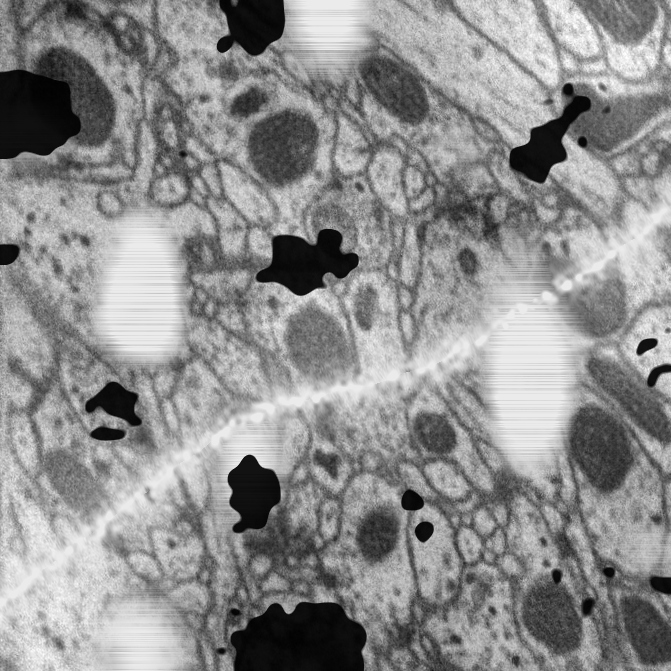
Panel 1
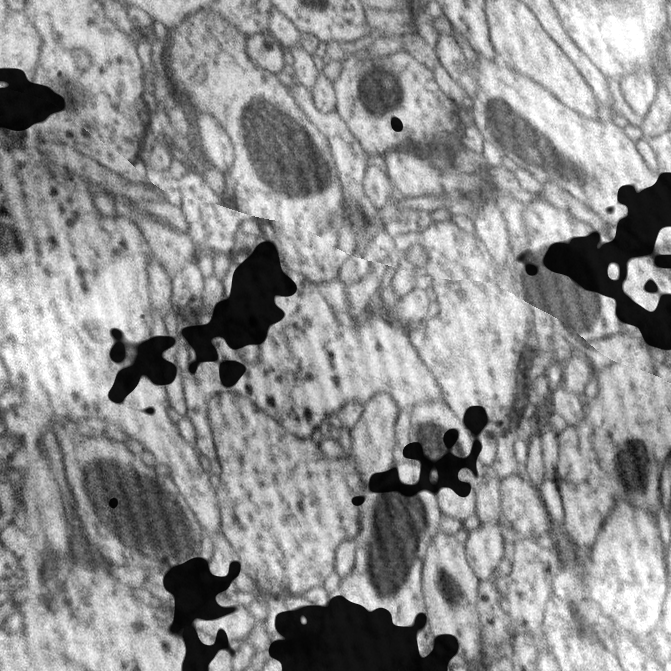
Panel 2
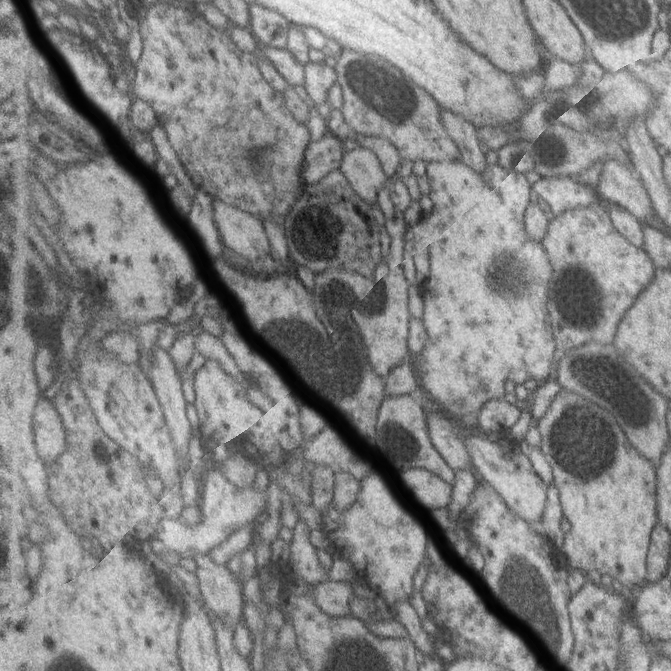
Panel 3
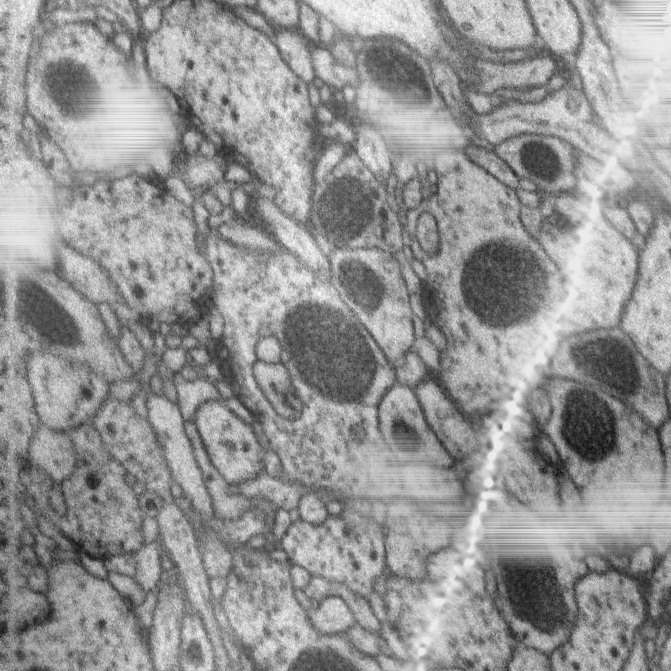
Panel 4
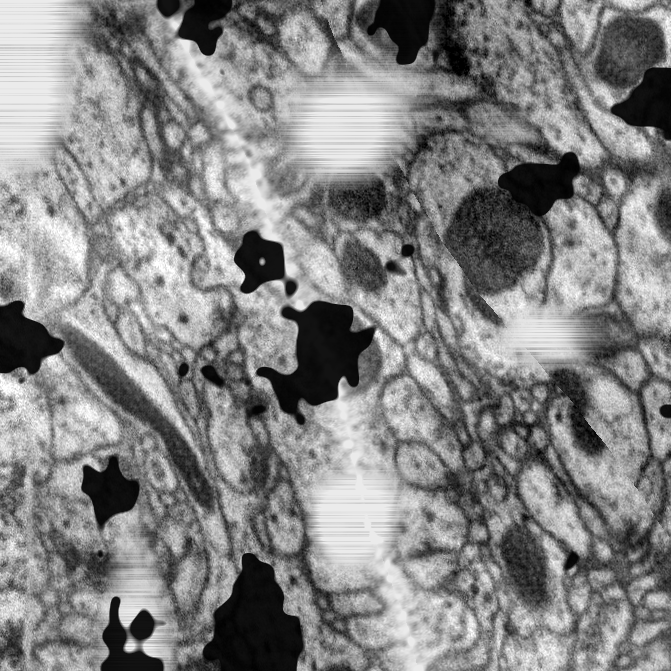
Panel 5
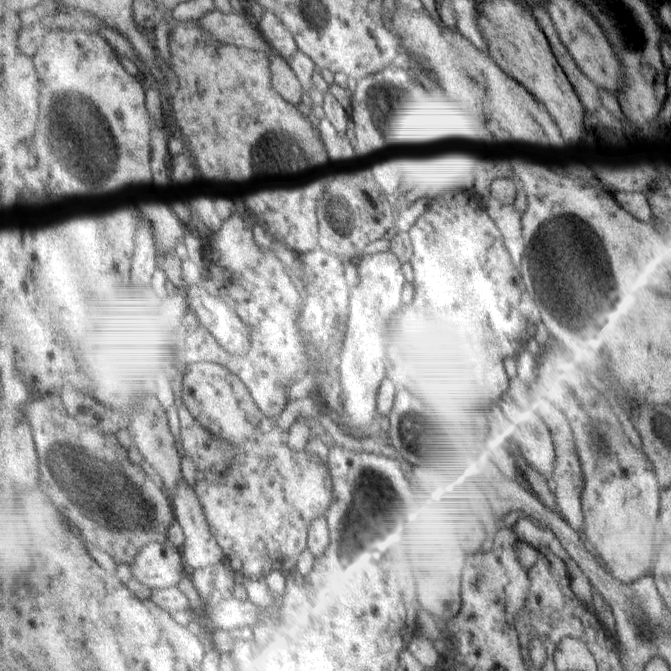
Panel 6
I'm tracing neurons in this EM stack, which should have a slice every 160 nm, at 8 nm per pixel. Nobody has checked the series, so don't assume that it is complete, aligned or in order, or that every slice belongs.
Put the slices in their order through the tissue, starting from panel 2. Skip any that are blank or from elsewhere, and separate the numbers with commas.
2, 6, 1, 3, 4, 5

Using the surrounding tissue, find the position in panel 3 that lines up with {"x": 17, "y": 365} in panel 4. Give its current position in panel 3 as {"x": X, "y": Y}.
{"x": 23, "y": 354}

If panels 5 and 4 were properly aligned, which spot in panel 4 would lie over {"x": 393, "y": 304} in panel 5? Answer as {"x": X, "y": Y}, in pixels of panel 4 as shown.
{"x": 385, "y": 308}

